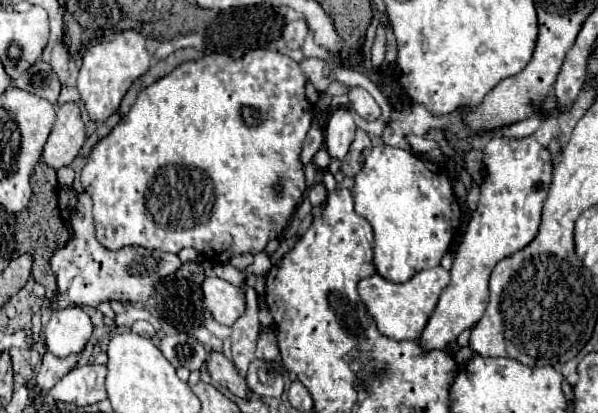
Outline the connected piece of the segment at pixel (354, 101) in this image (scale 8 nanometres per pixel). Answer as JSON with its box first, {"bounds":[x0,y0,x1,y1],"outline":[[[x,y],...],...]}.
{"bounds":[347,86,381,120],"outline":[[[355,86],[355,88],[349,90],[347,96],[349,96],[351,106],[355,108],[355,112],[357,112],[361,118],[365,118],[365,120],[375,120],[375,118],[379,118],[381,110],[379,110],[377,102],[373,100],[373,96],[371,96],[365,88]]]}

